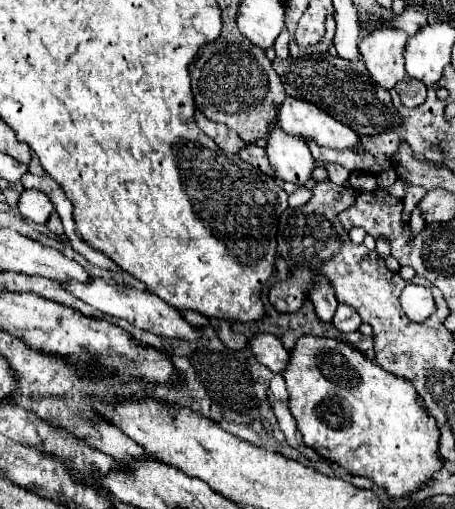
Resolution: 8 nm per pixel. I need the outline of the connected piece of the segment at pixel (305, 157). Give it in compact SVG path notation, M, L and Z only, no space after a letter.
M275 126L269 132L267 156L275 170L275 180L293 182L297 186L303 186L307 180L311 180L315 160L303 138L283 134L283 130Z

